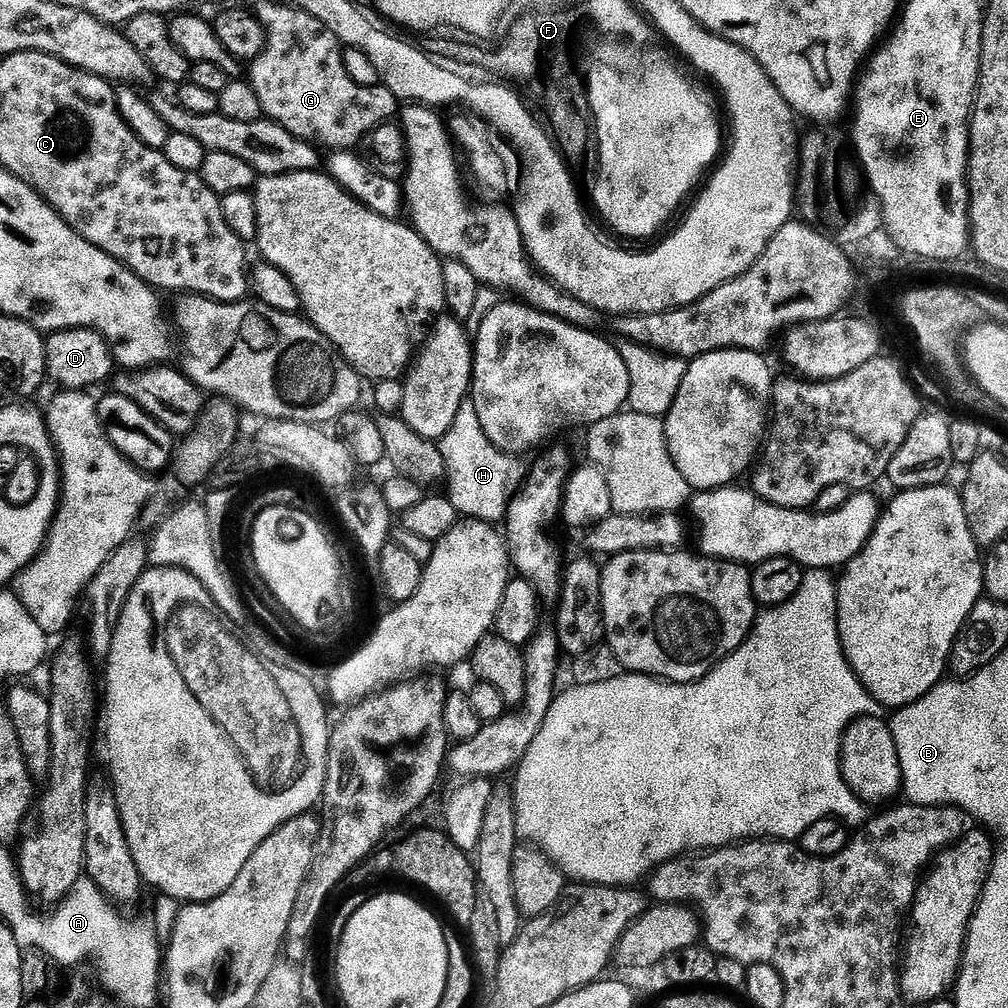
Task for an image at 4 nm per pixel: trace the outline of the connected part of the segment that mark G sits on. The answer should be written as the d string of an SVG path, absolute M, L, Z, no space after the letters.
M264 4L258 9L260 23L268 34L268 44L263 54L257 60L251 61L250 83L254 94L258 94L258 102L262 102L264 116L282 125L290 134L307 144L319 146L321 149L328 148L327 150L355 149L355 144L363 136L364 139L371 137L372 131L378 125L389 123L397 115L396 95L383 86L358 86L358 82L354 82L354 78L346 74L344 48L339 38L309 12L284 4Z

